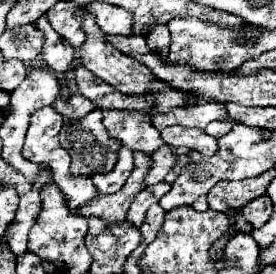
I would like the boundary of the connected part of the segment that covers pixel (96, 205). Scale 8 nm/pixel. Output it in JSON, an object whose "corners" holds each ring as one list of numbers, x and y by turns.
{"corners":[[134,152,134,172,126,180,126,184,110,196,98,196,90,200,82,210,70,210,70,214,82,214,84,218,98,216,102,218,104,226,114,226,126,220,126,210,130,208,130,202,136,198,136,194,142,190,142,178,146,176,146,170,150,168,150,156]]}

